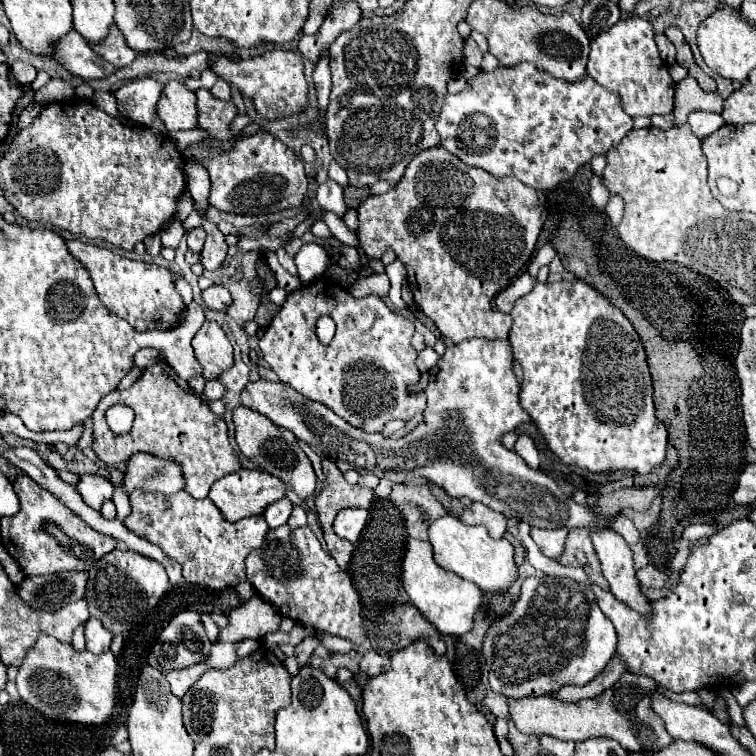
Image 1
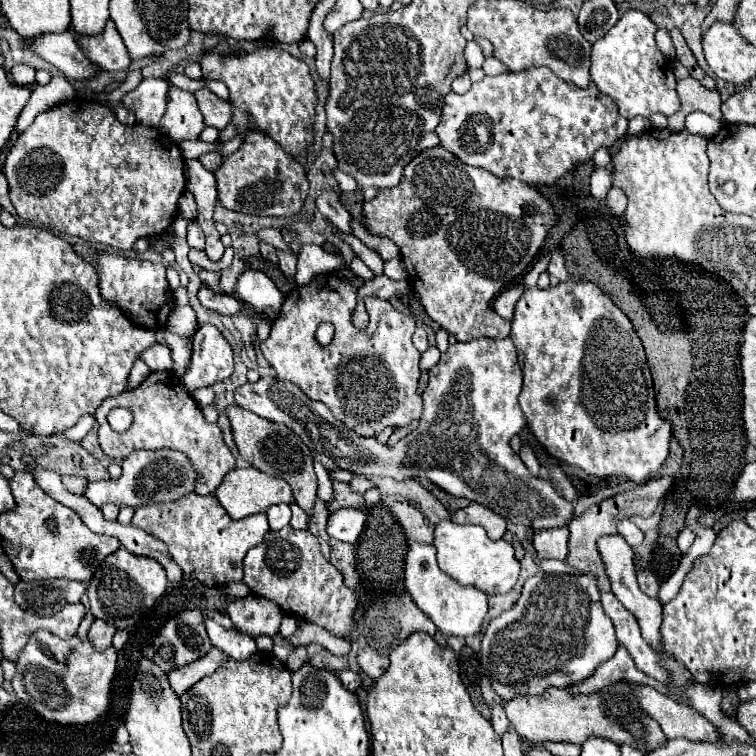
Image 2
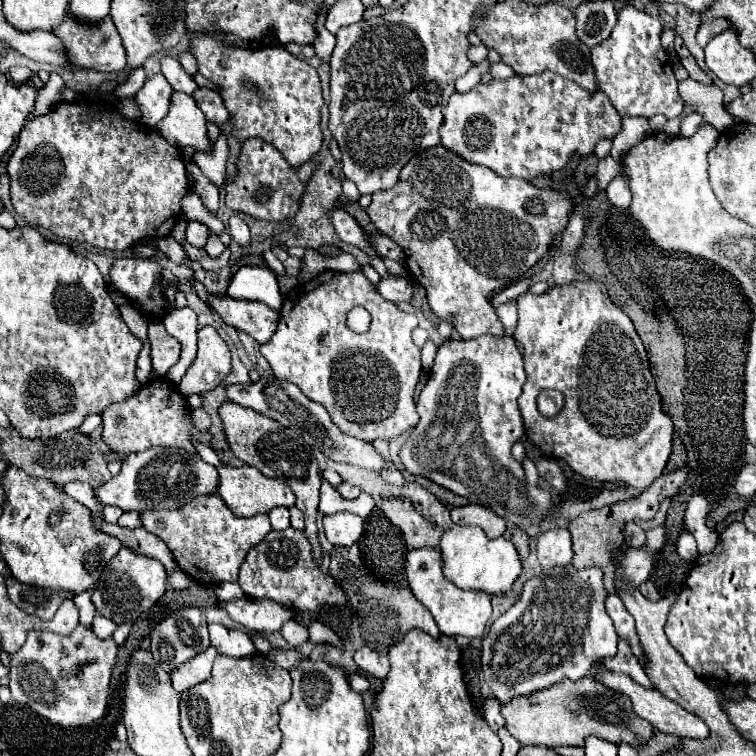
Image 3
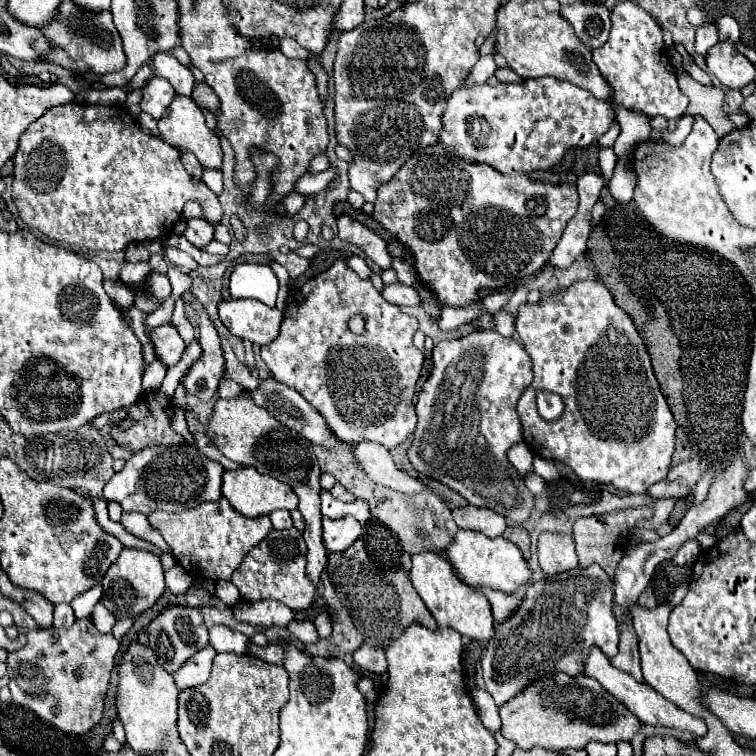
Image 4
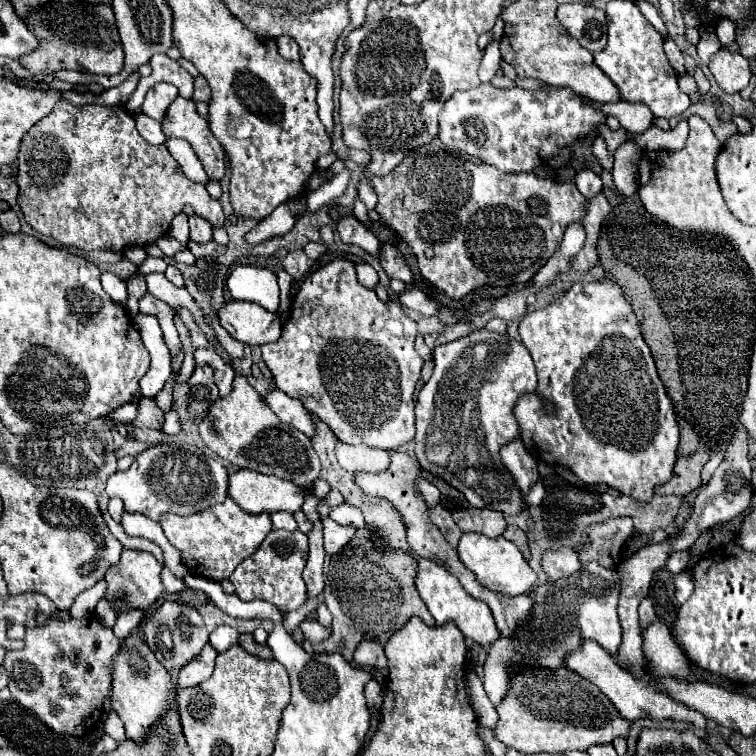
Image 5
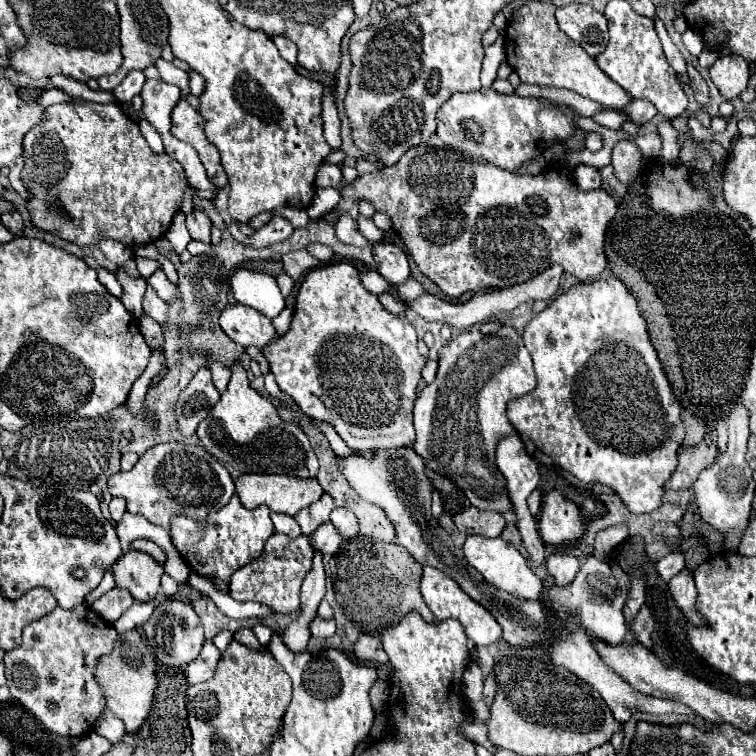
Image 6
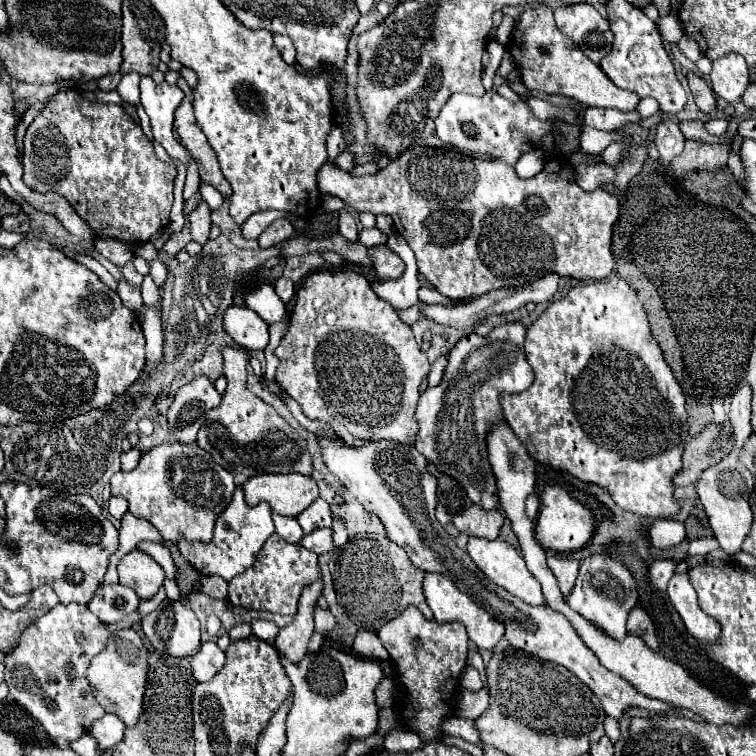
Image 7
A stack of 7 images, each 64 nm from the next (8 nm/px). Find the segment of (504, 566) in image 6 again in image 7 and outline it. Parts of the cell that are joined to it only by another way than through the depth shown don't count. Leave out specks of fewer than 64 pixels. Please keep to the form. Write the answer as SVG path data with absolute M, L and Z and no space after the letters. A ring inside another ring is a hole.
M470 538L466 552L470 554L472 562L500 588L508 590L512 596L532 604L532 606L540 606L544 604L544 596L542 596L542 588L540 582L528 572L524 558L514 550L514 546L510 546L504 540L486 540L486 538Z

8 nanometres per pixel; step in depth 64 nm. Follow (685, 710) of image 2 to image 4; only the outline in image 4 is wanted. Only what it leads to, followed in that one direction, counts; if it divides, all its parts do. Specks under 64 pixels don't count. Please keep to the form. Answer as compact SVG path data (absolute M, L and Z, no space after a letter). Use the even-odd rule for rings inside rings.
M592 648L588 660L586 660L586 666L584 666L584 674L590 676L590 678L596 678L604 690L608 690L612 696L616 696L618 700L622 700L630 712L640 718L642 722L646 724L652 724L652 726L672 726L672 728L680 728L680 730L688 730L696 736L706 736L706 724L702 718L698 716L692 716L688 712L684 712L682 708L678 708L676 704L668 702L664 696L660 696L652 686L648 686L646 682L636 682L632 676L628 676L626 672L620 672L618 668L614 668L610 664L610 660L604 656L604 652L600 652L600 648Z

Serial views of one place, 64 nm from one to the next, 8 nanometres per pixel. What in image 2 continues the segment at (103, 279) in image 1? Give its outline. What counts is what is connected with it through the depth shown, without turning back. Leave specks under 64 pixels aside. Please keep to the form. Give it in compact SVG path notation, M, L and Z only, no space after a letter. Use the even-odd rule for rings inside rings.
M104 250L94 252L94 260L96 260L94 270L98 274L100 294L106 302L120 308L138 326L144 326L144 328L166 326L168 316L174 308L174 302L172 302L174 298L166 280L164 264L154 264L154 262L136 260L136 258L122 258Z

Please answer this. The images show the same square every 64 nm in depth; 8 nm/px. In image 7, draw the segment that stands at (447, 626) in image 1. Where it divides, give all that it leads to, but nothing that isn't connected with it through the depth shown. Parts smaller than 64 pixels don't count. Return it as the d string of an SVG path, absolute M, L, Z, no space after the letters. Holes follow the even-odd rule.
M426 572L424 574L424 596L426 596L426 602L430 606L430 610L434 612L434 618L438 622L452 622L452 620L458 620L466 626L468 630L468 638L478 646L478 648L486 648L486 650L492 650L498 640L504 636L504 624L500 624L494 616L490 616L484 608L480 608L470 596L466 596L464 592L460 592L456 588L456 584L452 584L452 580L448 580L446 576L440 576L436 572Z

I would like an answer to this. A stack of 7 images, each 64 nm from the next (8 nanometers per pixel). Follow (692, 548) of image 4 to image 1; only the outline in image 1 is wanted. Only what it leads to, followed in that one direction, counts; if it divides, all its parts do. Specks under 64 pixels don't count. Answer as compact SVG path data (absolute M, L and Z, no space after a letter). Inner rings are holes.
M712 522L712 524L692 524L692 526L688 526L688 528L682 532L682 536L688 538L690 542L694 542L694 540L698 540L698 538L712 536L716 530L718 530L718 524L716 524L716 522Z

